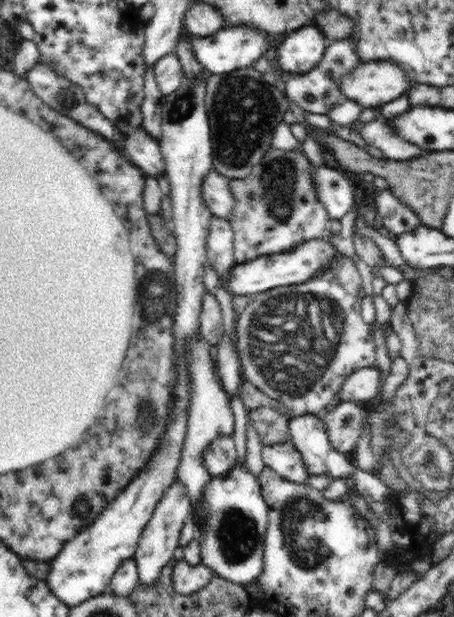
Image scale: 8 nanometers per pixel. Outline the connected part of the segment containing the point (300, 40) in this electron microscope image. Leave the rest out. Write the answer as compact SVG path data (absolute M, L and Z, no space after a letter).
M311 23L288 32L277 50L278 76L307 73L322 60L328 43L322 29Z

